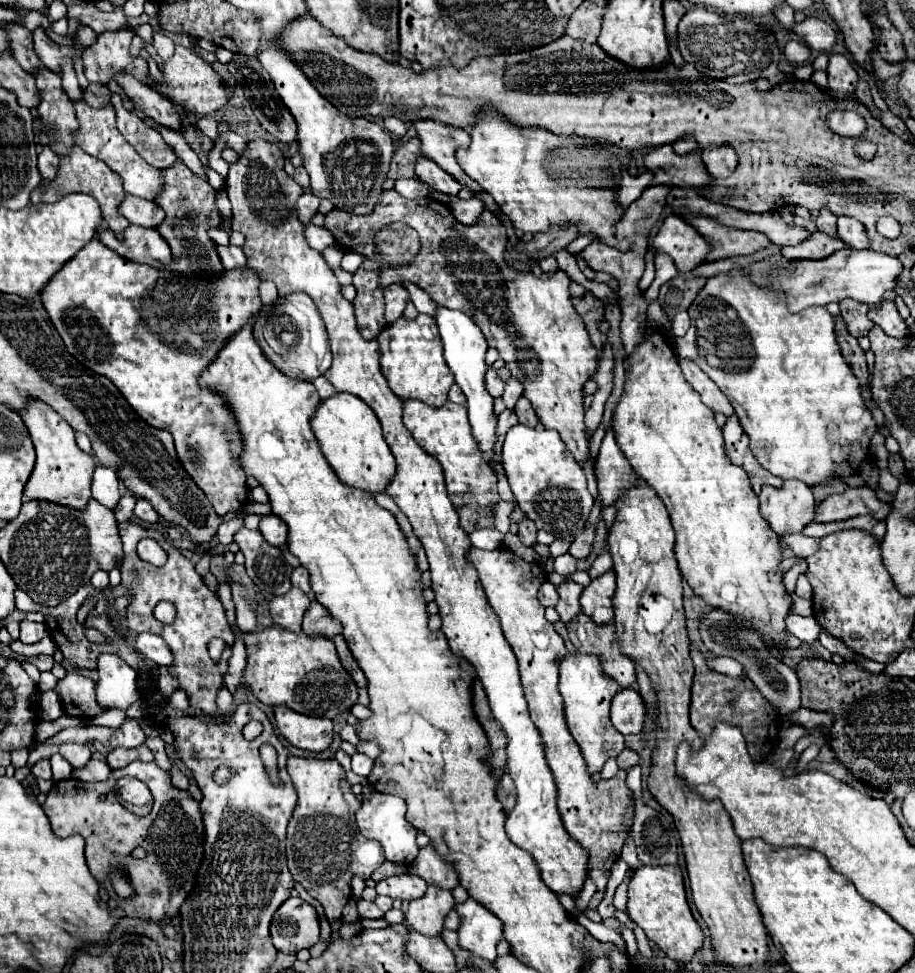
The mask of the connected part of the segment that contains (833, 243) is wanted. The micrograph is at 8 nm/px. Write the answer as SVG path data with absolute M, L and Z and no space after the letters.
M816 231L814 237L810 237L810 241L802 241L802 245L782 247L782 255L786 259L822 259L844 247L846 243L838 237L828 237L826 233Z

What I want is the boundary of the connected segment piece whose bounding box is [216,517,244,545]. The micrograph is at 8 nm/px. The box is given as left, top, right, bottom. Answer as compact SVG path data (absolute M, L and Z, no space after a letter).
M236 517L236 519L230 519L230 521L224 521L220 527L218 527L218 541L222 545L228 545L232 543L232 535L244 527L244 519L242 517Z

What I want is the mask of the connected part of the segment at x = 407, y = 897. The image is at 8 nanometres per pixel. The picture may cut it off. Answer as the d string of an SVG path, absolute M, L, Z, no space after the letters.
M394 875L386 877L376 883L376 893L378 895L388 895L388 897L398 897L402 901L412 901L414 897L422 897L426 891L426 881L416 877L416 875Z

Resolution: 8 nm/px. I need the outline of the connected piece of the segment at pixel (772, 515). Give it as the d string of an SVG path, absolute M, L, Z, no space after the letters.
M788 479L782 487L764 485L758 499L760 513L774 533L798 533L814 521L812 489L798 479Z

